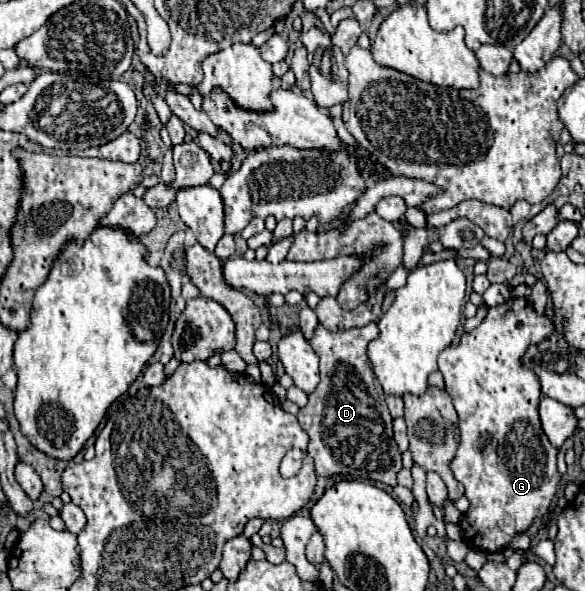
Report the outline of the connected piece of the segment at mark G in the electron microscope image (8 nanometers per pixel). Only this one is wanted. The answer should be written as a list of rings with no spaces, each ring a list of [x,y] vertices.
[[[510,297],[506,303],[490,307],[484,321],[460,337],[458,347],[450,345],[438,357],[438,369],[444,375],[446,391],[450,393],[460,419],[460,447],[450,469],[464,485],[470,501],[470,509],[464,513],[460,527],[464,531],[464,543],[472,549],[482,549],[484,553],[502,551],[514,535],[528,529],[534,517],[548,513],[560,485],[562,477],[556,469],[558,451],[542,431],[538,415],[538,403],[542,397],[540,381],[536,373],[522,363],[528,347],[546,341],[552,333],[554,321],[548,313],[538,313],[524,297]]]

